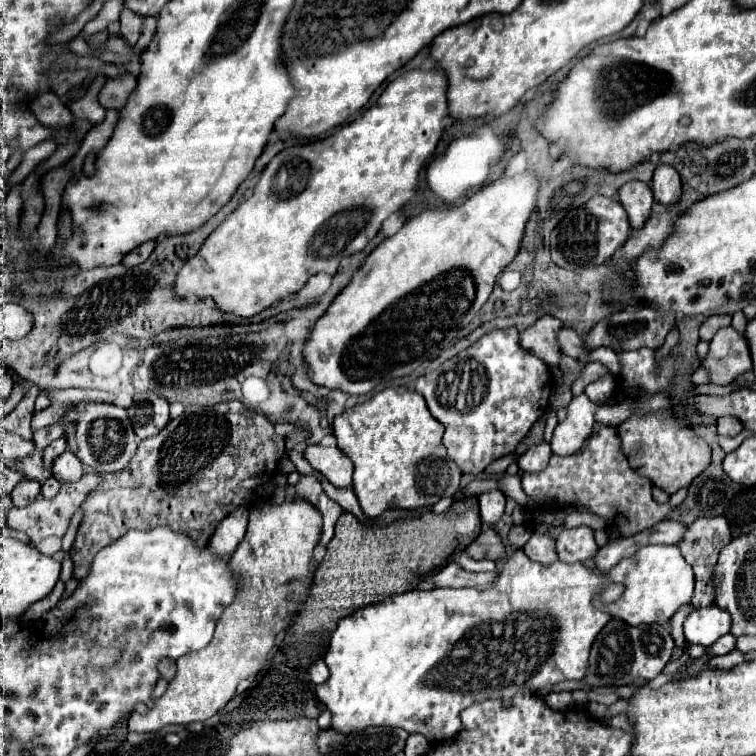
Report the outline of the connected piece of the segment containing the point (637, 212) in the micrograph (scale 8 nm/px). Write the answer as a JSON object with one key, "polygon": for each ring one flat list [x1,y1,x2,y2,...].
{"polygon":[[628,182,620,188,618,198,620,198,620,204,624,206,624,210,628,212,630,226,642,228,642,224,650,218,652,202,654,202,650,186,644,182]]}

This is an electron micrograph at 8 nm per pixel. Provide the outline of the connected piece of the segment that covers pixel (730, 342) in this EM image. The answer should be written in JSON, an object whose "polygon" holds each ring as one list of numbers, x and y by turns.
{"polygon":[[732,326,722,328,710,340,710,350,702,360,710,384,730,384,740,374,752,370,748,342]]}

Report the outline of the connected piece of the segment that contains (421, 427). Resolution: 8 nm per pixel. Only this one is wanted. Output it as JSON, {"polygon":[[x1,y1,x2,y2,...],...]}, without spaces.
{"polygon":[[386,388,368,402,336,416,332,426,338,448,354,462,352,488,368,518,376,518,384,510,436,504,460,488,462,472,454,460,446,460,446,448,442,446,444,426,434,420,416,390]]}

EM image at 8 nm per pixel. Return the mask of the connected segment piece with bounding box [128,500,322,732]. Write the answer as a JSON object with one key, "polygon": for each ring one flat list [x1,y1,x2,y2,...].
{"polygon":[[294,500,294,502,282,502,282,504,266,502,260,508,250,510,246,536,230,558,230,568,238,572,238,576,242,576,240,578,242,586,236,596,238,600,234,600,234,604,224,610,222,618,216,624,214,638,206,648,178,658,176,662,178,670,174,680,168,684,168,690,162,694,162,698,154,702,148,714,142,716,138,712,132,712,128,720,130,732,156,732,166,724,204,722,228,704,240,680,246,680,260,672,264,660,276,646,276,636,286,630,286,626,304,608,304,602,310,596,310,582,314,578,312,558,314,558,314,548,318,546,320,536,322,536,322,514,318,512,318,508,314,508,306,500]]}

